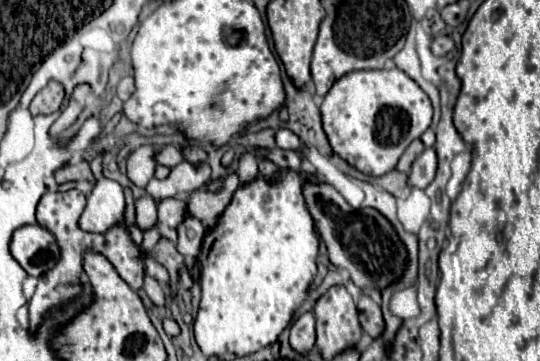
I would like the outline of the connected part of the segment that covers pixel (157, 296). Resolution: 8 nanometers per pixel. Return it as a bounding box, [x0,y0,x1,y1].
[144,276,164,306]

